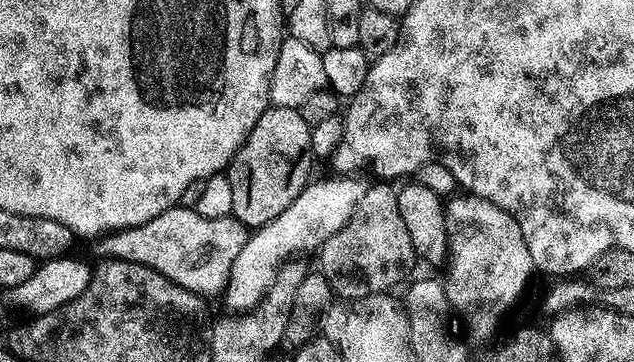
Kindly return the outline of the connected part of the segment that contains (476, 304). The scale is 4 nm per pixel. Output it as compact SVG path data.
M456 193L447 200L446 214L444 217L444 224L448 230L448 246L450 250L450 264L452 269L446 278L446 290L448 292L448 302L453 308L460 310L460 315L464 318L464 323L468 326L468 331L472 335L477 335L478 338L484 339L496 326L500 323L500 318L515 305L520 299L520 294L524 291L524 286L528 283L528 278L534 275L534 268L532 266L532 258L530 257L530 249L526 249L526 237L522 237L522 229L518 229L518 221L514 221L514 217L506 210L499 207L494 201L486 201L482 197L473 195L471 193Z

